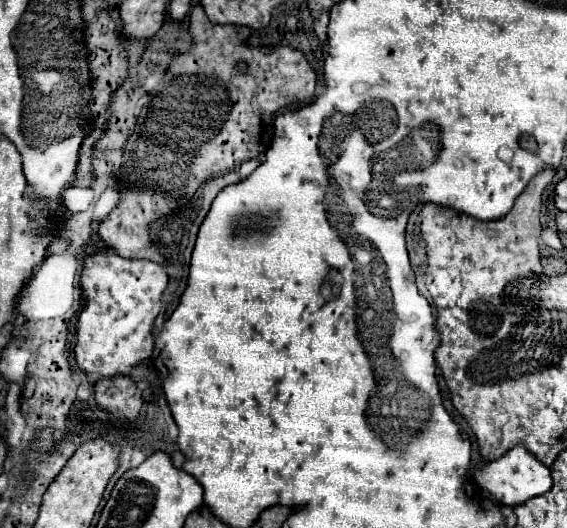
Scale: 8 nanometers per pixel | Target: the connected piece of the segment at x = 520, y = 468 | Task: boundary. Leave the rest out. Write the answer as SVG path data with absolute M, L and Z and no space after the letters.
M517 445L509 449L503 457L486 463L475 473L475 481L481 489L495 495L499 503L515 507L529 501L531 497L547 493L551 489L551 471L541 461L537 461L525 445Z

